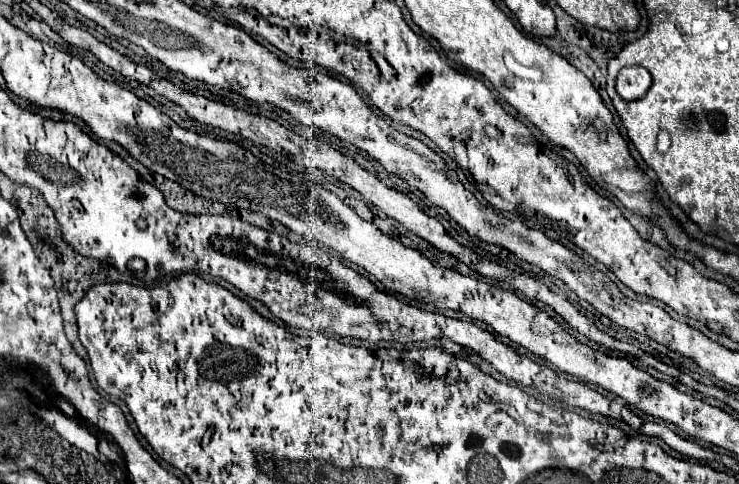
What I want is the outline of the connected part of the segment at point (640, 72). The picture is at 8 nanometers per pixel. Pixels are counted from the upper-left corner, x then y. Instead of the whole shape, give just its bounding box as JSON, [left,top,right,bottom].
[616,65,652,101]

